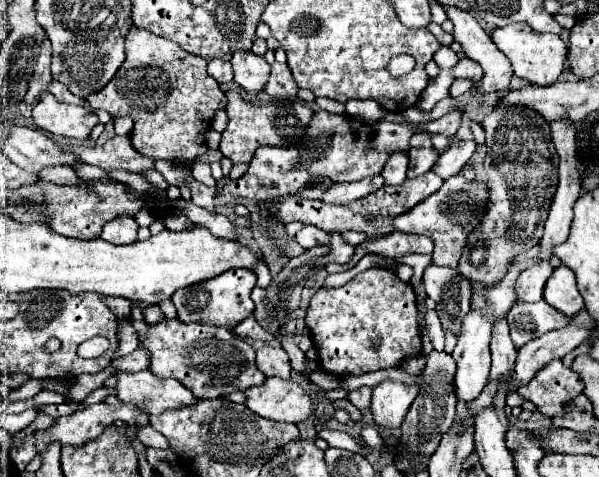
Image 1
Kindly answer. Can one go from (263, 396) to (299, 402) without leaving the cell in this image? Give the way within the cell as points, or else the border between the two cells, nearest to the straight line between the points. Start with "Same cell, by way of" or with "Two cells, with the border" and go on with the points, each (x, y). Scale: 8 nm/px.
Same cell, by way of (272, 404)

